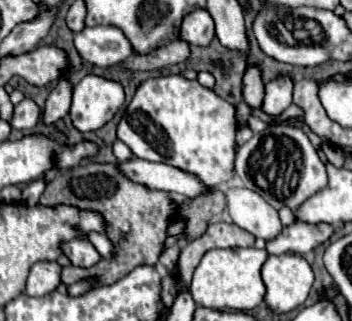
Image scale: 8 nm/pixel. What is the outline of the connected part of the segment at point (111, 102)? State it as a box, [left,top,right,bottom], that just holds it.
[70,75,124,131]

